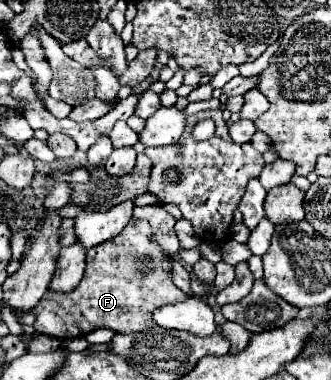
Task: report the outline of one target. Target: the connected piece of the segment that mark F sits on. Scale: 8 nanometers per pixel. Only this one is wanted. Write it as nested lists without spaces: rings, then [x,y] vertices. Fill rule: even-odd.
[[[133,219],[117,237],[91,247],[87,251],[87,267],[81,283],[69,293],[47,289],[39,305],[31,311],[35,315],[33,329],[57,339],[85,337],[99,327],[113,329],[115,333],[135,333],[155,327],[155,321],[151,321],[155,309],[185,301],[189,295],[173,285],[165,253],[153,243],[147,225],[149,223],[143,219]]]

